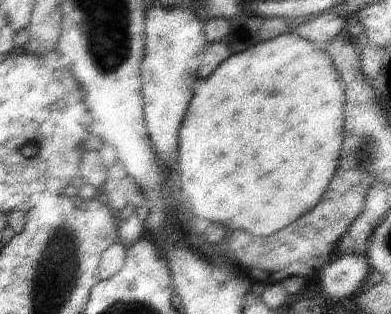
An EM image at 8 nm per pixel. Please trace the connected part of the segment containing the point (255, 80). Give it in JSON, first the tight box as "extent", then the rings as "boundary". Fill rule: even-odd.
{"extent":[176,32,344,238],"boundary":[[[286,32],[278,38],[272,38],[268,42],[258,42],[256,46],[232,54],[228,60],[224,60],[208,78],[198,78],[196,80],[196,90],[190,100],[190,106],[184,114],[184,122],[180,128],[180,144],[178,144],[178,174],[176,182],[182,188],[182,198],[188,202],[188,208],[194,216],[194,222],[200,230],[208,228],[210,224],[218,222],[222,226],[228,226],[230,232],[234,230],[244,230],[250,232],[252,236],[258,238],[270,238],[296,222],[298,218],[306,216],[316,204],[324,198],[324,192],[328,190],[336,168],[338,168],[338,158],[344,142],[344,84],[340,80],[340,74],[326,50],[320,50],[312,40],[306,40],[302,36],[296,36],[294,32]]]}

